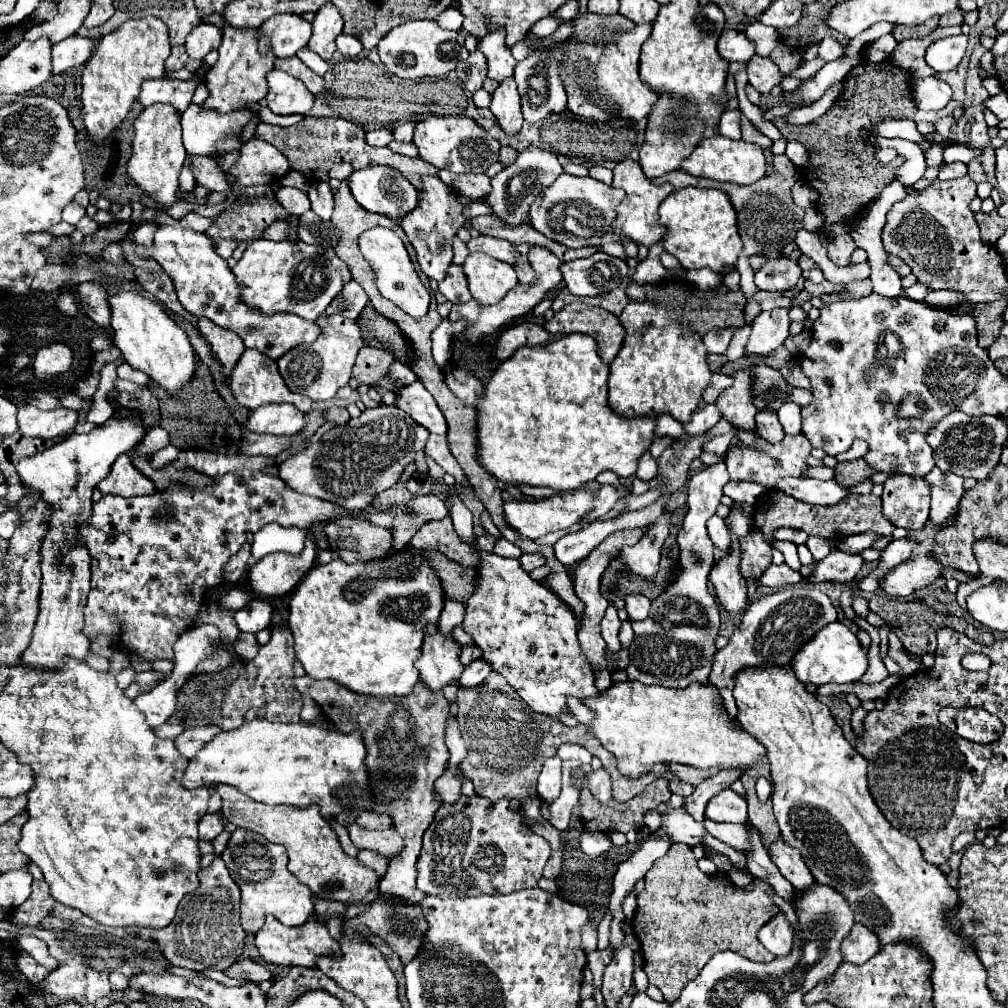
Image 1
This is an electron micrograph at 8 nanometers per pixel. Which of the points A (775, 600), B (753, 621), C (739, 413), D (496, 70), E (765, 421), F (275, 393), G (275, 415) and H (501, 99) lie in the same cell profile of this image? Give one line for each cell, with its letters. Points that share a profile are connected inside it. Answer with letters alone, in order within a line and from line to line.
A B
C
D
E
F
G
H

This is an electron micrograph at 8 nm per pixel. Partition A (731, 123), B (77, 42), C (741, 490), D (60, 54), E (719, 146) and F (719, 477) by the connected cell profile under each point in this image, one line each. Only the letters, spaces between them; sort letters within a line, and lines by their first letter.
A
B D
C
E
F

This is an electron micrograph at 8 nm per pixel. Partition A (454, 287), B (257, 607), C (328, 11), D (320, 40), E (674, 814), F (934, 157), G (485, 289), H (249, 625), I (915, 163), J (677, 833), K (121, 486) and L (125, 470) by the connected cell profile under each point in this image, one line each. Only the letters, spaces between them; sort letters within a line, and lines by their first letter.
A
B H
C D
E J
F
G
I
K L

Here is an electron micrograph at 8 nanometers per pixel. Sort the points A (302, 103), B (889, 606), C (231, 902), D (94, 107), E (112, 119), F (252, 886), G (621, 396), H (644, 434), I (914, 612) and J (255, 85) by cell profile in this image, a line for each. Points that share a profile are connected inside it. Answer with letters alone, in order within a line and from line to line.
A
B I
C
D E
F
G
H
J

